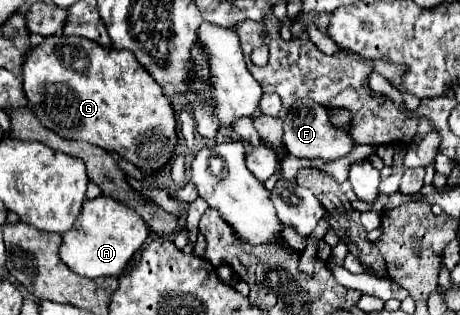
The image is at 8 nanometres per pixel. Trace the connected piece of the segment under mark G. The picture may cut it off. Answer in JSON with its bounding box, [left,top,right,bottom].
[22,34,176,172]

